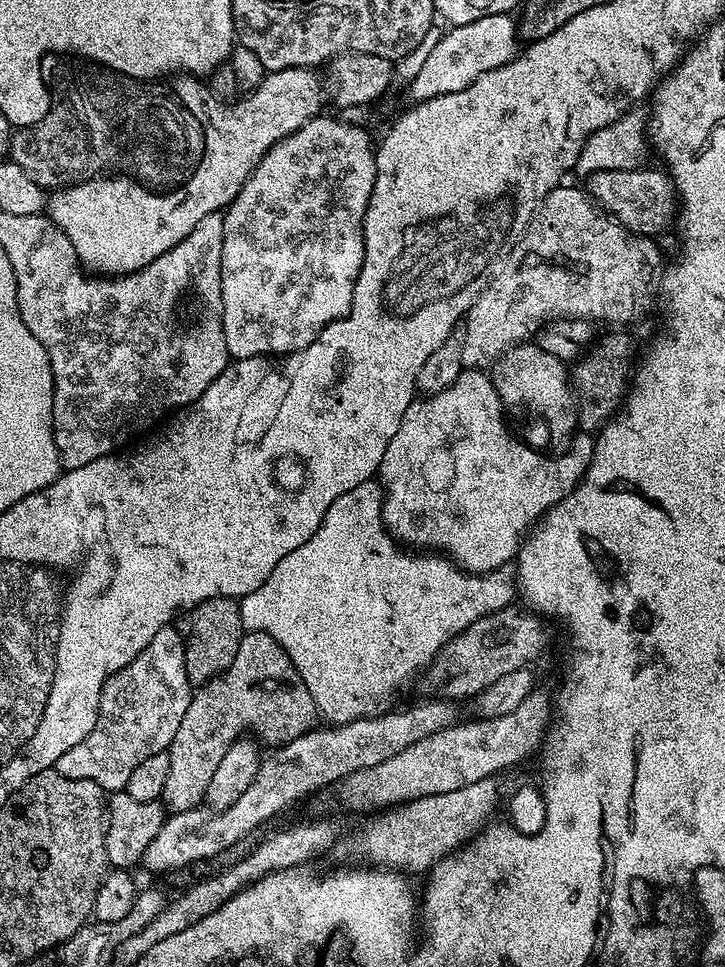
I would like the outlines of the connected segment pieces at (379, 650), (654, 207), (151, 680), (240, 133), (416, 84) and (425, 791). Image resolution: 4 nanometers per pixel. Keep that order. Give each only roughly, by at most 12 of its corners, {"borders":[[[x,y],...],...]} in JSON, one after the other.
{"borders":[[[375,479],[239,601],[329,725],[377,717],[507,571],[413,554]],[[602,170],[586,191],[629,232],[656,238],[678,216],[667,171]],[[176,626],[102,686],[56,772],[124,791],[194,691]],[[310,68],[268,72],[208,107],[182,184],[105,174],[53,191],[46,215],[81,265],[128,276],[223,213],[282,138],[321,115]],[[511,15],[449,27],[418,76],[419,102],[466,90],[518,55]],[[553,697],[456,722],[335,785],[376,814],[535,757]]]}

